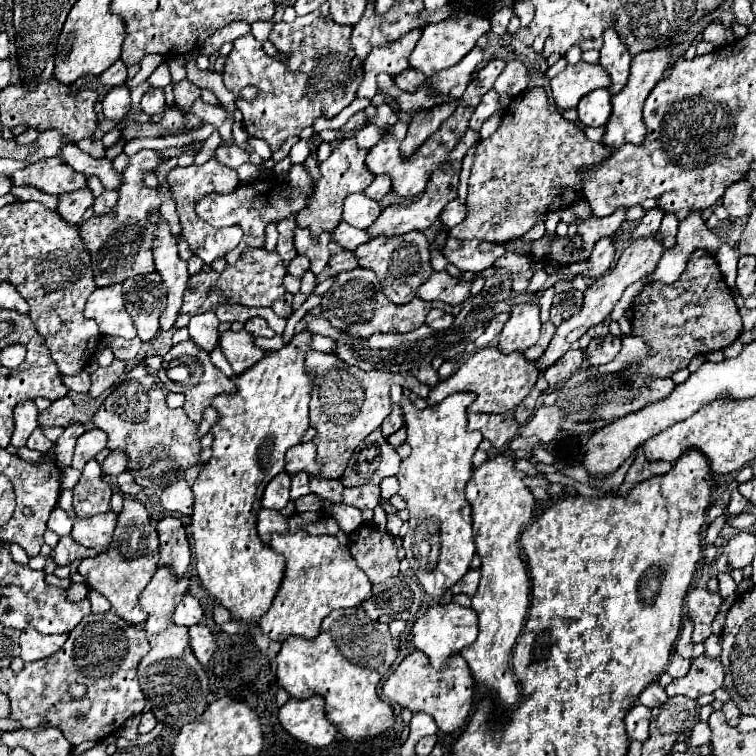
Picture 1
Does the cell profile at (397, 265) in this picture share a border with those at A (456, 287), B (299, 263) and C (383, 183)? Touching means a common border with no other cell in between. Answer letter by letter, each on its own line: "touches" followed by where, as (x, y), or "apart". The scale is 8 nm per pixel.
A: touches (422, 283)
B: apart
C: apart

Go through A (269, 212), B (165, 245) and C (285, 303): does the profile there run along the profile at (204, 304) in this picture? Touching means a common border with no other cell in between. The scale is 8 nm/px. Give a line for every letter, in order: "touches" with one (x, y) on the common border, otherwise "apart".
A: touches (242, 252)
B: touches (183, 294)
C: touches (277, 300)

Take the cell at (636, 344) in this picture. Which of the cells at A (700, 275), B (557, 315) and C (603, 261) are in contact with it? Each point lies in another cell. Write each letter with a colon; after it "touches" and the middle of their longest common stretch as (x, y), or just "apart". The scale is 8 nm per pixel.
A: touches (643, 358)
B: apart
C: apart

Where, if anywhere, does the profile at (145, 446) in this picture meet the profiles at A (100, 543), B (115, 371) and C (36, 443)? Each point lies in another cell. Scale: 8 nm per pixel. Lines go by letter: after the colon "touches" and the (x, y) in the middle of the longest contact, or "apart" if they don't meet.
A: apart
B: touches (121, 378)
C: apart

